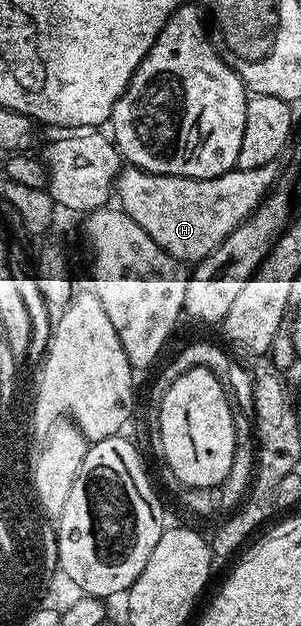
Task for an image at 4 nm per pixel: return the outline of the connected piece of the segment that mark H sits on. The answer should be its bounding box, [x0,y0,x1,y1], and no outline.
[115,162,277,261]

